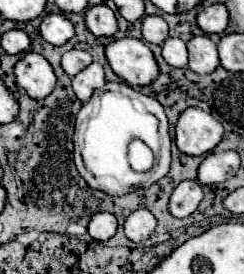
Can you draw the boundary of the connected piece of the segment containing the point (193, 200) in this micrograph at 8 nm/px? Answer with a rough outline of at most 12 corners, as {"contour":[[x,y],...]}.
{"contour":[[183,180],[171,194],[175,218],[193,214],[203,198],[201,184]]}

